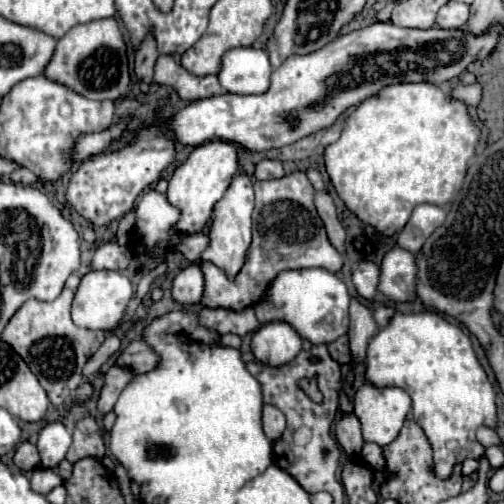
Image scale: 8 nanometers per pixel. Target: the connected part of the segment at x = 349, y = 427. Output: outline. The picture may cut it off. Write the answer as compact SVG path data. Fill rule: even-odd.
M351 414L351 416L343 416L337 426L335 426L335 434L337 434L337 442L343 446L343 450L347 452L349 458L359 458L365 440L361 436L361 428L359 428L359 420Z

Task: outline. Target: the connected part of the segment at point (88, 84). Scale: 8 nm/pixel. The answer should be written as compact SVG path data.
M99 18L73 26L59 38L55 54L43 72L49 80L61 82L91 100L117 100L129 88L129 64L123 32L115 18Z

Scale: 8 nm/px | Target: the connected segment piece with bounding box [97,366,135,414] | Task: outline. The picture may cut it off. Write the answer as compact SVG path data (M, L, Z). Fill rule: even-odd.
M113 366L113 368L107 370L105 386L103 386L99 402L97 402L97 408L99 408L101 414L107 414L115 406L119 394L125 390L125 386L133 378L135 378L135 374L131 370L127 370L127 368L123 368L123 366Z

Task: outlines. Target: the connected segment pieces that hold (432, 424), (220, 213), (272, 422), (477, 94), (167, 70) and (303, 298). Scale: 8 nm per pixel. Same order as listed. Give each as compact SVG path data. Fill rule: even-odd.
M425 310L419 314L395 314L391 324L377 332L369 342L365 376L375 386L399 386L401 390L407 390L407 394L411 394L415 422L423 428L425 436L431 442L435 460L433 472L439 478L449 478L455 462L463 462L465 458L479 460L485 454L485 446L477 442L475 432L479 426L497 428L497 394L477 360L469 336L457 324L447 322L439 312Z
M237 174L225 192L225 196L217 202L215 212L213 212L213 224L209 230L211 244L209 248L195 260L197 266L203 262L211 262L219 266L229 278L235 278L239 270L243 268L243 262L247 258L247 250L251 246L251 214L253 214L253 204L255 204L255 194L253 194L253 182L247 174Z
M263 406L263 430L269 440L277 440L285 430L285 416L277 406Z
M479 82L475 84L469 84L469 86L457 86L453 92L451 92L453 98L465 102L467 106L477 106L481 102L481 96L483 96L483 88L479 86Z
M159 54L153 78L159 84L173 86L183 100L199 100L223 92L217 76L205 76L205 78L193 76L169 54Z
M323 268L287 270L275 278L263 302L255 306L255 312L261 324L285 320L311 344L329 344L349 330L349 298L345 282Z

